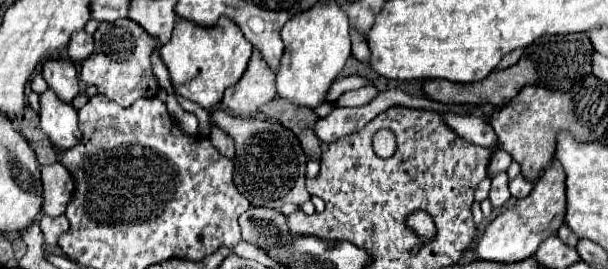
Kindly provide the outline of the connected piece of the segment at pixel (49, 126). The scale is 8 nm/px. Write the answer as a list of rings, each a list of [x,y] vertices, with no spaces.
[[[50,88],[40,94],[40,126],[56,148],[72,148],[82,138],[76,108],[58,100]]]

